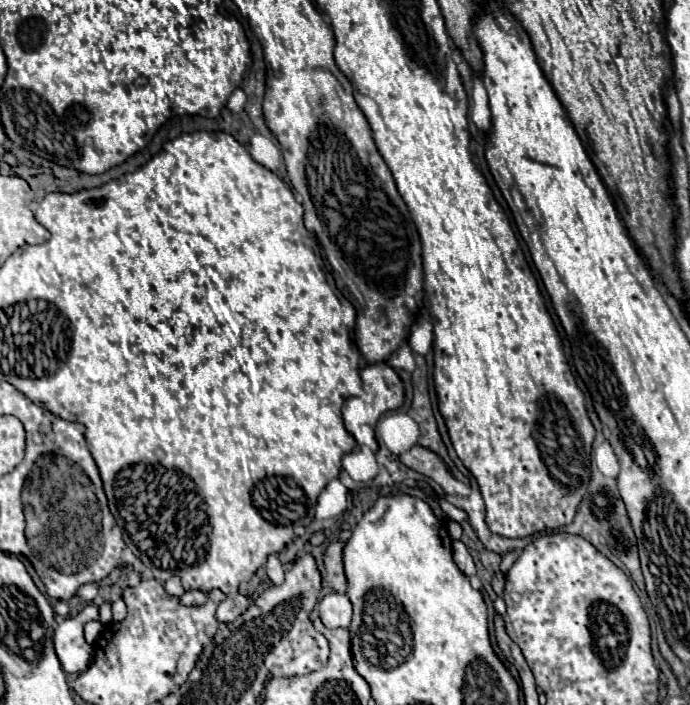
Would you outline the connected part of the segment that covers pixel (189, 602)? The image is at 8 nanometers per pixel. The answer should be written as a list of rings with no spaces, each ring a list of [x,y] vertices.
[[[191,590],[191,592],[185,592],[183,596],[179,596],[179,602],[183,606],[201,606],[205,602],[205,594],[199,590]]]

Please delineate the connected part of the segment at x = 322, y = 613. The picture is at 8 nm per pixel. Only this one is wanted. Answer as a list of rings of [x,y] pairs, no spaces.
[[[331,592],[319,602],[319,618],[327,628],[347,628],[351,624],[351,602],[345,594]]]

